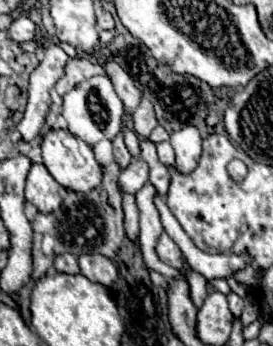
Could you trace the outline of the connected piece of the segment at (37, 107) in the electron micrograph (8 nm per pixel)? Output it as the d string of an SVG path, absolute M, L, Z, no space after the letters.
M48 46L44 50L42 62L30 74L28 106L26 106L24 118L16 126L16 132L20 134L22 142L30 142L40 134L52 104L50 90L64 76L66 62L68 62L68 54L60 46Z

